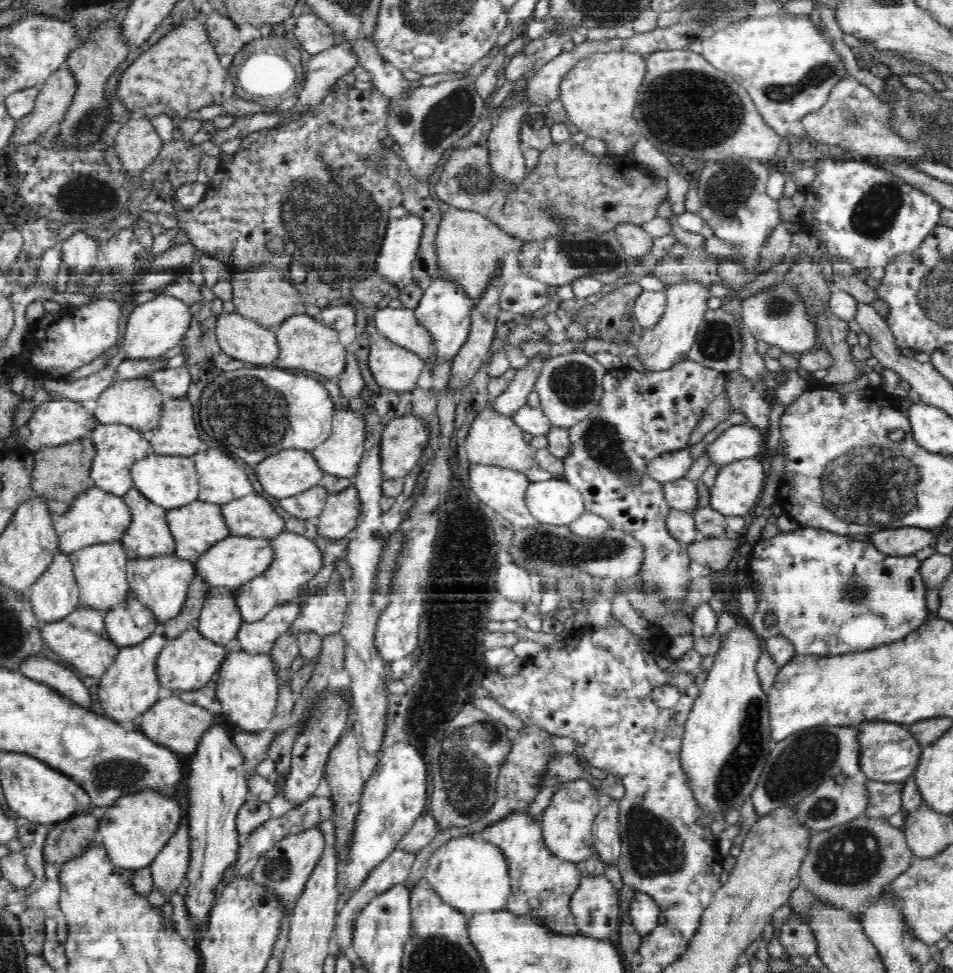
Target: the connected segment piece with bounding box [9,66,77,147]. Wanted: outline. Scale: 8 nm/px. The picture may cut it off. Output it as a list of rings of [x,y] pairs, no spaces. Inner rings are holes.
[[[67,66],[59,67],[39,86],[39,95],[32,112],[15,120],[10,146],[22,146],[40,138],[50,126],[64,118],[77,89]]]

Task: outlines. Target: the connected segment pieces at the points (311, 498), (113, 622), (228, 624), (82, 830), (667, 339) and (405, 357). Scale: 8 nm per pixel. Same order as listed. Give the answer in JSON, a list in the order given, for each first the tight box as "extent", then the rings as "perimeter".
[{"extent":[279,486,328,520],"perimeter":[[[314,486],[296,496],[279,499],[279,504],[293,517],[308,520],[320,516],[328,495],[323,487]]]},{"extent":[105,591,157,647],"perimeter":[[[130,591],[126,598],[105,613],[105,627],[109,639],[119,647],[137,645],[145,641],[157,628],[157,618]]]},{"extent":[198,589,243,645],"perimeter":[[[211,589],[198,617],[198,632],[204,638],[226,645],[237,638],[243,623],[234,592]]]},{"extent":[45,810,100,867],"perimeter":[[[88,810],[54,824],[46,836],[45,862],[62,867],[70,858],[78,858],[92,842],[99,841],[100,822]]]},{"extent":[635,282,710,372],"perimeter":[[[683,282],[668,286],[665,290],[667,307],[660,321],[649,329],[642,329],[642,336],[635,338],[638,360],[644,366],[645,372],[668,370],[678,362],[688,360],[688,354],[694,346],[701,322],[703,321],[710,296],[709,288],[701,283]]]},{"extent":[368,336,426,392],"perimeter":[[[384,336],[370,347],[368,366],[378,386],[392,392],[414,390],[426,368],[416,353]]]}]

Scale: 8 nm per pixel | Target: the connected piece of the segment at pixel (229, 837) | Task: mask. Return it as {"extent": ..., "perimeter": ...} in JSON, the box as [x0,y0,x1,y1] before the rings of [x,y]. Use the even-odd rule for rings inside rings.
{"extent":[186,719,249,920],"perimeter":[[[221,719],[202,737],[201,744],[198,746],[194,760],[190,762],[190,776],[188,776],[188,797],[190,801],[190,811],[186,823],[189,824],[189,835],[192,840],[190,846],[190,862],[186,870],[186,878],[190,882],[188,890],[188,912],[192,920],[202,920],[210,916],[211,902],[214,900],[214,893],[218,884],[222,880],[225,870],[237,860],[239,849],[237,831],[237,815],[240,807],[246,802],[249,793],[247,783],[247,770],[244,768],[244,758],[240,750],[232,741],[233,730]]]}

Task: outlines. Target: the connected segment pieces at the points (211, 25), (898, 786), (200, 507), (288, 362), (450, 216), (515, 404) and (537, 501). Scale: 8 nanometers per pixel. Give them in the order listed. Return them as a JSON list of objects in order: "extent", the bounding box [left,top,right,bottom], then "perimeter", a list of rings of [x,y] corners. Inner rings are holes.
[{"extent":[205,10,245,56],"perimeter":[[[212,10],[205,22],[210,42],[219,56],[224,56],[224,54],[234,56],[236,52],[242,50],[245,44],[240,40],[238,26],[230,17]]]},{"extent":[863,778,904,819],"perimeter":[[[865,778],[867,808],[863,817],[888,819],[903,810],[901,799],[904,782],[880,782]]]},{"extent":[166,499,231,563],"perimeter":[[[200,499],[187,503],[186,506],[167,510],[166,522],[176,541],[175,554],[178,558],[189,560],[192,563],[198,562],[198,558],[208,548],[214,546],[214,543],[231,535],[230,529],[222,516],[221,505],[204,502]]]},{"extent":[272,313,348,379],"perimeter":[[[306,313],[286,318],[278,325],[276,335],[280,353],[272,361],[272,366],[300,368],[306,372],[320,374],[320,376],[316,376],[320,379],[323,377],[331,379],[340,377],[347,365],[346,353],[348,350],[340,343],[339,332]]]},{"extent":[436,210,525,299],"perimeter":[[[468,210],[445,212],[440,217],[440,226],[436,234],[436,267],[442,275],[450,275],[454,283],[458,283],[469,297],[479,299],[488,289],[490,282],[502,274],[509,254],[521,257],[525,242],[502,231],[496,223],[479,213]]]},{"extent":[490,353,547,418],"perimeter":[[[542,353],[535,354],[522,369],[517,370],[508,388],[492,400],[490,406],[496,412],[512,418],[520,407],[527,404],[528,395],[535,390],[535,382],[547,359]]]},{"extent":[525,479,586,526],"perimeter":[[[562,479],[531,481],[525,503],[538,522],[556,526],[569,525],[586,511],[581,494]]]}]

